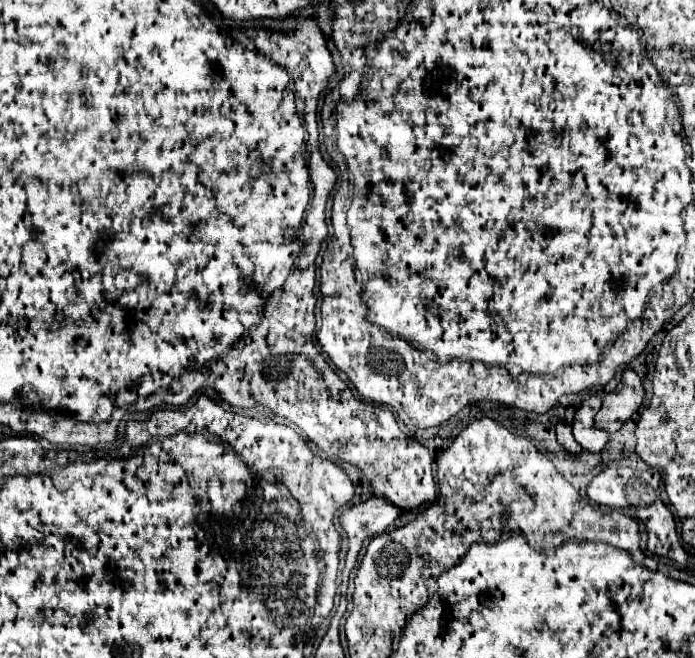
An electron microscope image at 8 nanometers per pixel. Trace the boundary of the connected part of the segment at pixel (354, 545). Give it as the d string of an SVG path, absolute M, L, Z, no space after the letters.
M375 497L361 501L349 507L347 511L343 511L343 515L339 517L339 523L349 539L347 567L355 563L363 541L383 533L399 515L401 511L393 503L389 503L387 499L375 499Z

